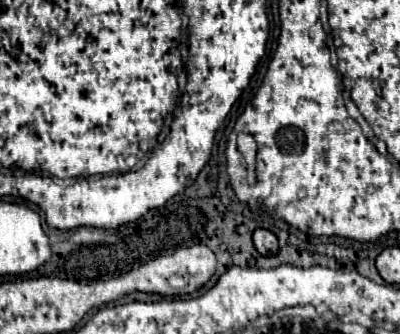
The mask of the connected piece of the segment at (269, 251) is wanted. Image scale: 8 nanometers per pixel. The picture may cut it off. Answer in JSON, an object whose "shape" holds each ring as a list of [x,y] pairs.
{"shape":[[[257,229],[253,233],[253,243],[255,243],[255,249],[263,255],[263,257],[271,257],[271,255],[277,255],[279,247],[277,247],[277,237],[267,231],[267,229]]]}

